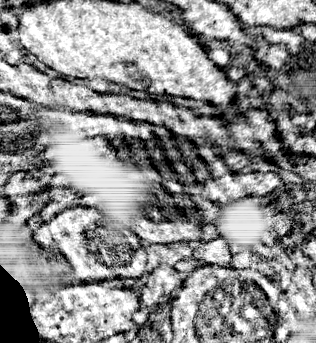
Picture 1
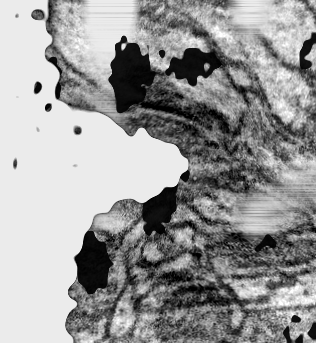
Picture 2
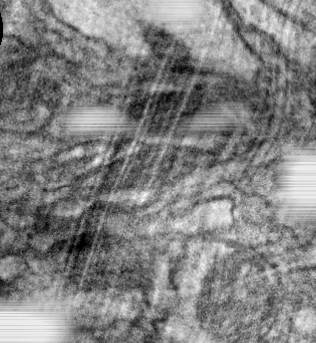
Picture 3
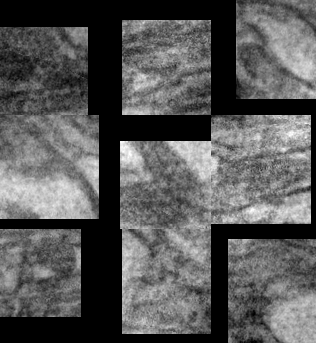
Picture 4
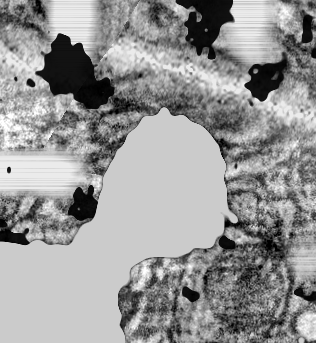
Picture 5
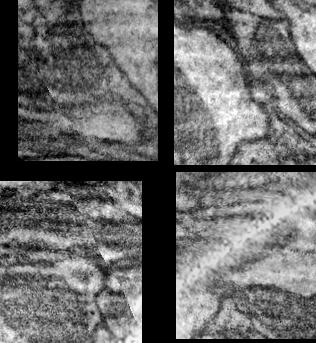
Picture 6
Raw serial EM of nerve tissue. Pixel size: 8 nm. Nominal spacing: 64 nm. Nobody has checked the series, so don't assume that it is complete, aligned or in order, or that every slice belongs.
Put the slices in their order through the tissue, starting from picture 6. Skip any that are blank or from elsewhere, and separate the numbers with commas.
6, 4, 2, 3, 5, 1

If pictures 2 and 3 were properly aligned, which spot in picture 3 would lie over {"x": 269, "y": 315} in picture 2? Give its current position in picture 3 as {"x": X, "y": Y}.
{"x": 293, "y": 275}

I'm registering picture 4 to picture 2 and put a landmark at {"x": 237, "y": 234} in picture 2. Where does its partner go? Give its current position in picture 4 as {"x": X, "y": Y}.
{"x": 259, "y": 158}

